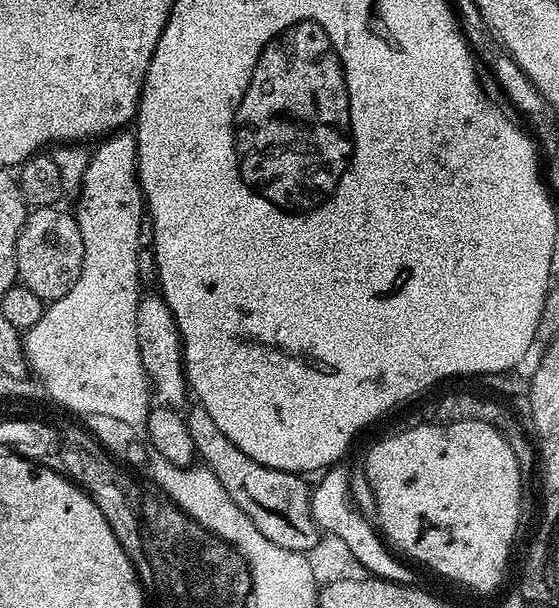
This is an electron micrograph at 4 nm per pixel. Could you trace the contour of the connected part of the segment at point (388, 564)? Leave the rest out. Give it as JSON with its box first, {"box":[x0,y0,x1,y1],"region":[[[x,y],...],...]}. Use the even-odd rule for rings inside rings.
{"box":[310,463,414,584],"region":[[[337,463],[328,468],[320,476],[322,479],[317,487],[315,485],[312,488],[310,509],[313,522],[322,532],[337,536],[346,542],[350,546],[351,553],[362,562],[366,572],[374,578],[387,579],[393,583],[412,584],[414,582],[412,573],[400,563],[402,560],[396,554],[393,556],[389,553],[390,548],[384,543],[378,530],[375,527],[373,529],[367,521],[368,516],[353,502],[349,487],[351,471],[348,471],[345,465]]]}

